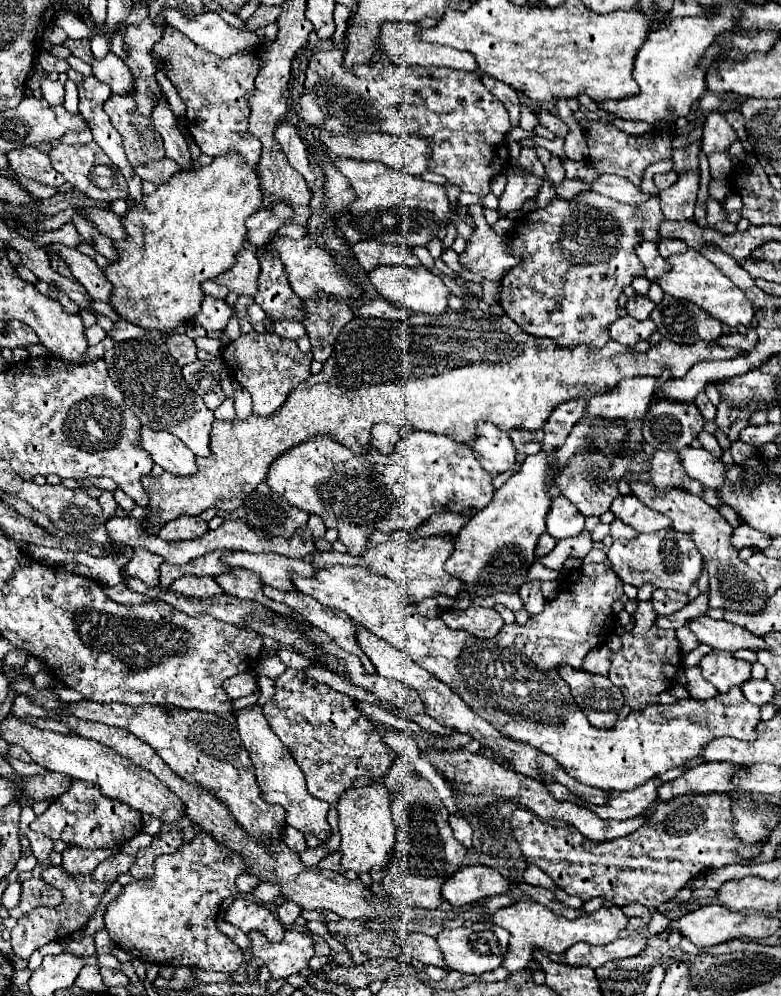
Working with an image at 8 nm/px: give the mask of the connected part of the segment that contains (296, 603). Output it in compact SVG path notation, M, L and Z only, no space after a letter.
M262 587L262 591L270 599L286 603L292 611L300 613L310 625L322 629L338 647L342 647L344 651L360 657L366 671L376 673L372 661L364 655L364 651L356 643L354 621L348 615L344 615L342 611L336 611L336 609L328 609L322 603L318 603L316 599L312 599L312 597L308 597L300 591L280 591L280 589L274 589L274 587Z

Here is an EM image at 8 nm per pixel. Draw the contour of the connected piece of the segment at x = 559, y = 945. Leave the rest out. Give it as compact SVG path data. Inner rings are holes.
M516 901L504 909L498 909L492 915L492 923L510 931L510 949L506 953L502 967L506 967L510 973L514 973L514 971L528 967L528 963L532 959L532 949L544 949L548 953L564 953L578 941L586 941L586 943L594 943L594 945L610 943L626 927L628 917L622 913L622 909L618 905L612 905L608 909L602 907L594 913L586 913L586 915L570 921L570 919L554 915L548 907L544 907L536 901Z

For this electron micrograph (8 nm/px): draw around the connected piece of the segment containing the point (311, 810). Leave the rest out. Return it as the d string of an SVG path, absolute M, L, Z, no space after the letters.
M250 705L250 707L238 709L236 711L236 727L238 727L242 743L244 743L246 751L250 753L250 759L256 767L256 779L258 779L260 791L264 795L264 801L280 803L286 809L286 823L288 825L292 825L292 827L296 827L304 833L312 831L318 839L326 841L326 837L330 833L330 825L328 825L328 819L326 819L330 805L326 801L314 799L306 791L306 779L302 775L302 769L294 763L290 751L282 745L282 741L270 729L268 721L264 719L262 707Z

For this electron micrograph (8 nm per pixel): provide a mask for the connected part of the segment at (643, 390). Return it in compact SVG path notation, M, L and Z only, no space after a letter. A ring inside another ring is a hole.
M632 377L622 379L616 387L608 389L602 395L590 397L586 417L620 417L624 423L628 423L628 439L622 451L626 449L640 449L642 445L642 425L640 421L646 415L648 401L654 395L654 387L658 383L658 377Z

